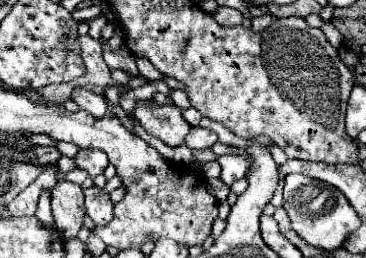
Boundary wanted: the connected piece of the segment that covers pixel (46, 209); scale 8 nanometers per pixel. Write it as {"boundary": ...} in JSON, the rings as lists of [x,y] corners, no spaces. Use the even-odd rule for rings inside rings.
{"boundary":[[[43,188],[43,190],[41,190],[41,198],[39,198],[39,208],[37,208],[35,216],[41,218],[41,222],[43,222],[45,226],[55,226],[55,224],[53,224],[53,216],[51,216],[51,204],[49,204],[49,198],[51,198],[49,188]]]}

